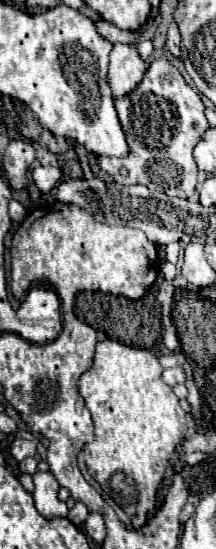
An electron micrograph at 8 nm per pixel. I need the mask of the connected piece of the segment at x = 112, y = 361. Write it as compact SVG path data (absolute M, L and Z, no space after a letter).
M102 339L96 345L92 367L78 381L80 395L94 421L94 441L82 449L88 473L128 513L136 529L146 523L148 511L156 503L156 489L164 477L168 459L190 423L188 413L162 381L162 371L162 365L148 349Z

